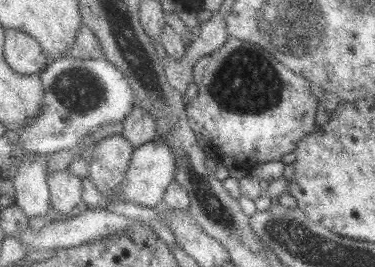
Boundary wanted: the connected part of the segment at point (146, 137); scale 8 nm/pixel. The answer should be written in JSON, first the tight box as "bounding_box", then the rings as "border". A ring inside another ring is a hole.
{"bounding_box":[122,106,158,148],"border":[[[137,106],[127,118],[122,135],[127,137],[135,148],[141,148],[158,138],[156,123],[155,117],[145,107]]]}

